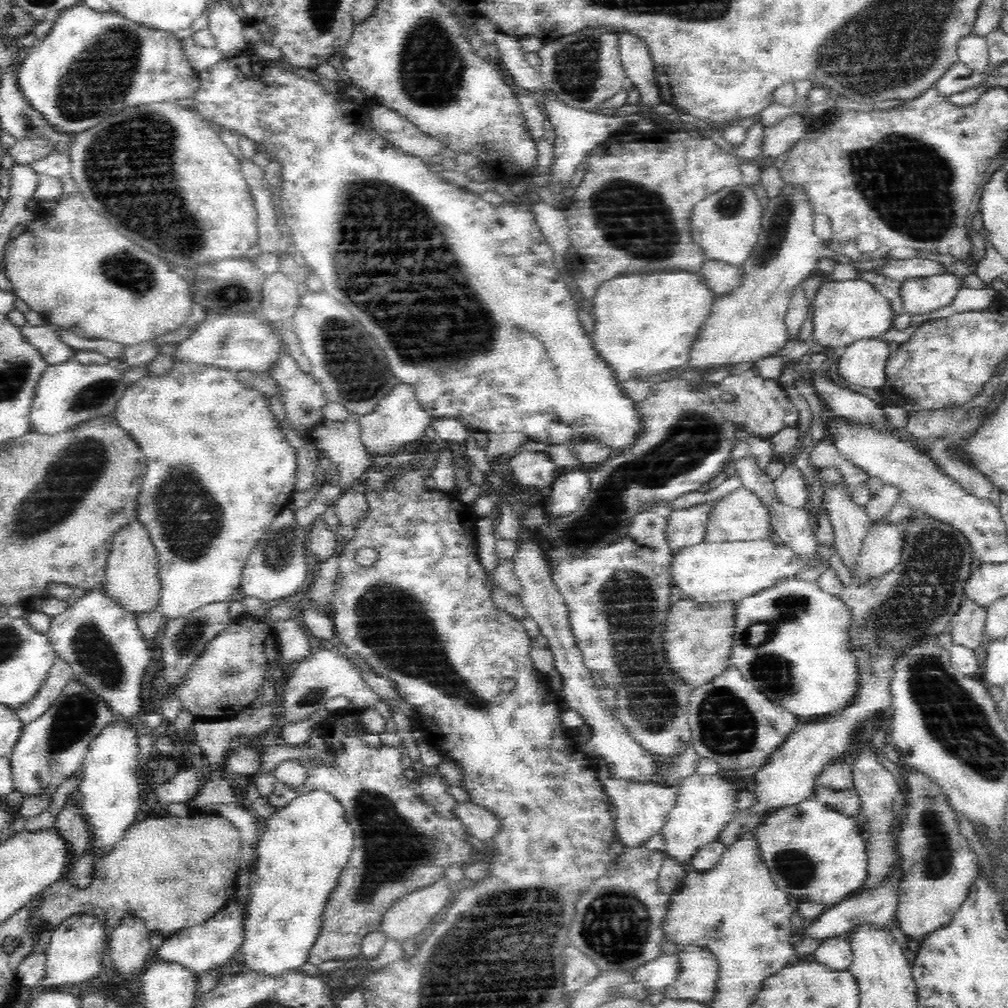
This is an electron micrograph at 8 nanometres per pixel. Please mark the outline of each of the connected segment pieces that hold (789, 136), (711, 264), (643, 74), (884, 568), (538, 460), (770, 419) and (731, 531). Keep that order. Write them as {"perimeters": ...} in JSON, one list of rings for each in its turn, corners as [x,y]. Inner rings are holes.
{"perimeters":[[[[792,114],[776,123],[774,126],[764,128],[764,139],[760,146],[760,156],[769,161],[780,154],[784,154],[805,132],[804,116]]],[[[708,260],[704,262],[701,278],[713,296],[728,294],[740,283],[741,268],[728,262]]],[[[620,31],[619,58],[627,74],[628,86],[635,86],[640,92],[639,103],[646,108],[662,103],[648,43],[630,31]]],[[[880,521],[874,523],[865,535],[862,552],[860,552],[860,561],[858,562],[858,570],[852,572],[853,576],[870,573],[878,578],[880,575],[890,572],[896,568],[902,560],[902,553],[904,552],[904,545],[907,544],[907,532],[898,524],[892,524],[888,521]]],[[[520,451],[507,461],[514,478],[526,490],[542,498],[550,494],[553,480],[558,476],[558,466],[548,454],[539,451]]],[[[752,370],[742,374],[729,374],[721,382],[712,382],[706,379],[708,385],[707,397],[723,414],[726,419],[735,424],[738,429],[747,430],[762,438],[770,438],[778,434],[783,428],[796,428],[798,426],[798,408],[786,395],[778,380],[766,379]],[[722,394],[732,394],[732,402],[724,402]]],[[[744,487],[735,488],[709,504],[703,542],[746,542],[753,539],[771,538],[768,509],[761,498]]]]}

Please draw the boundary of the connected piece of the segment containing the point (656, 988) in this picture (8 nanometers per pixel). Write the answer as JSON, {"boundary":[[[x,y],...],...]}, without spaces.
{"boundary":[[[671,951],[650,962],[638,966],[632,973],[632,980],[645,986],[650,993],[662,992],[680,974],[680,955]]]}

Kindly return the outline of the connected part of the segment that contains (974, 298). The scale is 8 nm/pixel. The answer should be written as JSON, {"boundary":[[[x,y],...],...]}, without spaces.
{"boundary":[[[962,288],[950,305],[929,314],[932,319],[944,319],[952,317],[952,314],[986,310],[995,301],[997,294],[995,290],[989,288]]]}

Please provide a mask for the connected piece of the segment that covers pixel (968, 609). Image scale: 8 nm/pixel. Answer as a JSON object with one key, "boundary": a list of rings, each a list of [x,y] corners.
{"boundary":[[[964,598],[952,616],[948,626],[953,644],[963,646],[970,650],[977,648],[982,642],[985,630],[986,608]]]}

